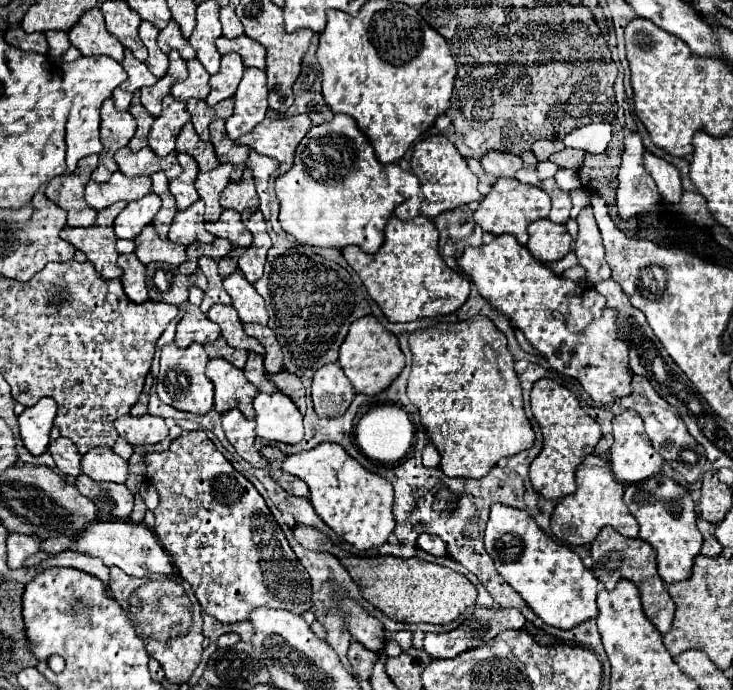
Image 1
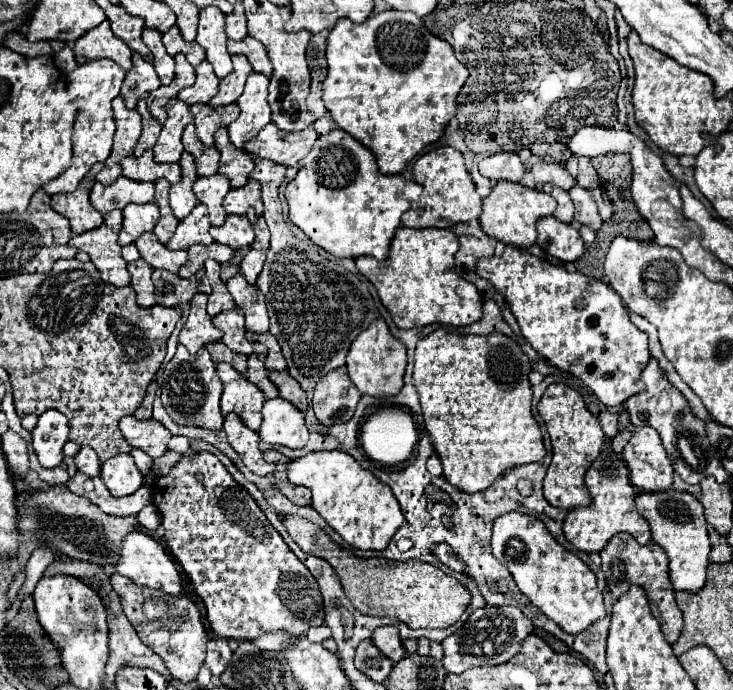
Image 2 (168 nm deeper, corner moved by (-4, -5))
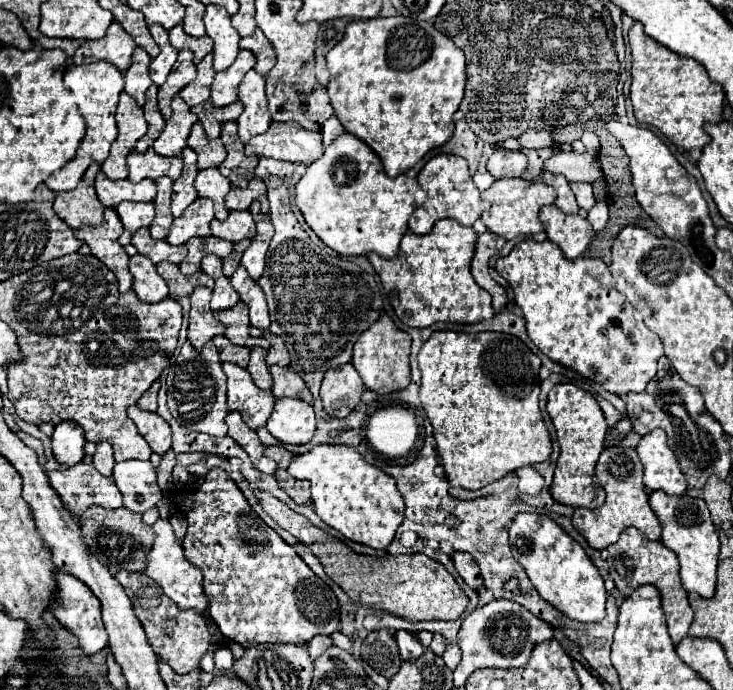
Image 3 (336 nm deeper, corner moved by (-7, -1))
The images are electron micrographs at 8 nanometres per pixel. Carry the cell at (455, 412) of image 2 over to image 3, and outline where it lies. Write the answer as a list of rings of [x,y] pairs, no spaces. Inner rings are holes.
[[[447,330],[433,332],[423,344],[419,352],[419,370],[423,376],[421,404],[433,424],[437,454],[441,456],[441,466],[451,486],[481,490],[523,466],[545,462],[551,456],[553,446],[549,430],[539,412],[539,368],[541,360],[511,334],[465,334]]]

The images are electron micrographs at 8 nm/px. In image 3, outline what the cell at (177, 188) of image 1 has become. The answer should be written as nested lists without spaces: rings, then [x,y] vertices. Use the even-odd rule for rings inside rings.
[[[189,146],[183,148],[183,174],[173,184],[173,202],[171,202],[173,216],[181,216],[185,208],[193,204],[193,200],[197,198],[197,192],[193,188],[193,180],[197,176],[195,162],[197,162],[195,152]]]

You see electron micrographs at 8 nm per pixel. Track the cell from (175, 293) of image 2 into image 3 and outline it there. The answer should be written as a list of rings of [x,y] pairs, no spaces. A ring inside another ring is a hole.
[[[161,262],[157,264],[157,272],[165,278],[167,286],[169,286],[169,292],[173,298],[181,298],[181,296],[189,296],[197,284],[195,278],[191,276],[183,276],[179,272],[179,266],[171,264],[171,262]]]

